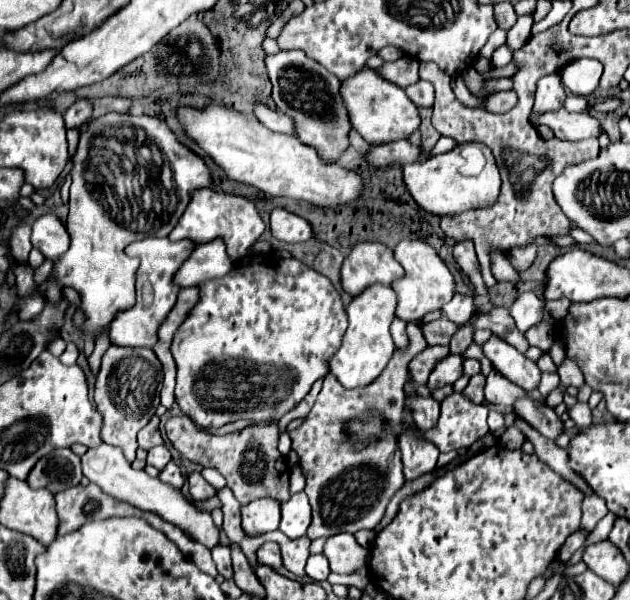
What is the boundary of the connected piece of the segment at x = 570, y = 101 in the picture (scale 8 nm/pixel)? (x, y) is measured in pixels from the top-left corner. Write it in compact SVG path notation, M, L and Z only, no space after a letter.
M569 93L567 99L565 99L565 109L567 111L587 111L589 109L589 101L585 97Z

